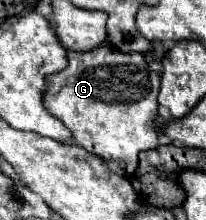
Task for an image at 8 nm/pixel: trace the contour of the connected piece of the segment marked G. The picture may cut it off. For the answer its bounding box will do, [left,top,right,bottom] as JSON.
[44,46,160,178]

